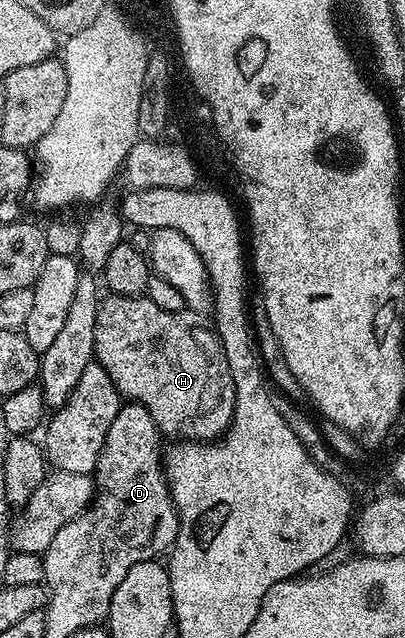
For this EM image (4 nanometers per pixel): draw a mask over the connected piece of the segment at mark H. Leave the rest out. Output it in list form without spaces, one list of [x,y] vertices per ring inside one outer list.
[[[109,296],[102,301],[97,313],[97,323],[95,324],[95,352],[94,359],[111,376],[115,388],[121,393],[122,399],[130,402],[137,402],[143,408],[151,412],[155,424],[161,427],[162,435],[178,434],[181,440],[217,440],[229,429],[235,412],[235,378],[231,376],[231,368],[227,364],[227,352],[221,342],[221,337],[217,335],[216,329],[212,325],[205,323],[207,320],[204,313],[197,313],[188,308],[179,311],[168,311],[159,308],[159,305],[152,302],[148,296],[138,296],[135,298],[123,298],[120,296]]]

